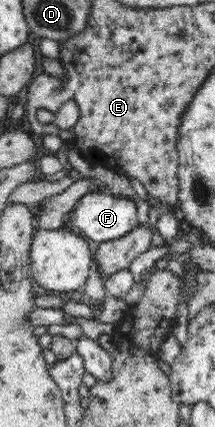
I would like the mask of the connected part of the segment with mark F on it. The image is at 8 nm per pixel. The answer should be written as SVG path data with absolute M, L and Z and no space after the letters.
M109 192L86 193L75 205L72 215L73 226L76 230L89 237L95 243L121 239L139 225L137 222L137 209L135 203L127 198L115 198Z

